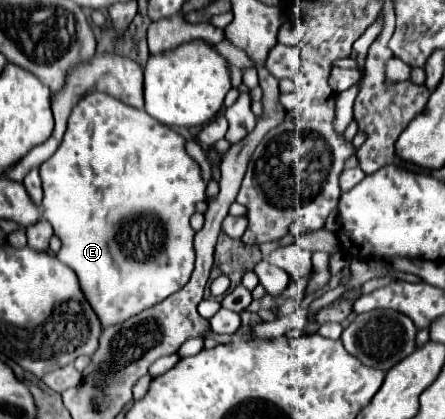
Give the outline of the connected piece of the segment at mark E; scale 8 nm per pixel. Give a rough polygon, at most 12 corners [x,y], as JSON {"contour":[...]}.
{"contour":[[84,96],[42,216],[102,328],[190,280],[178,132]]}

